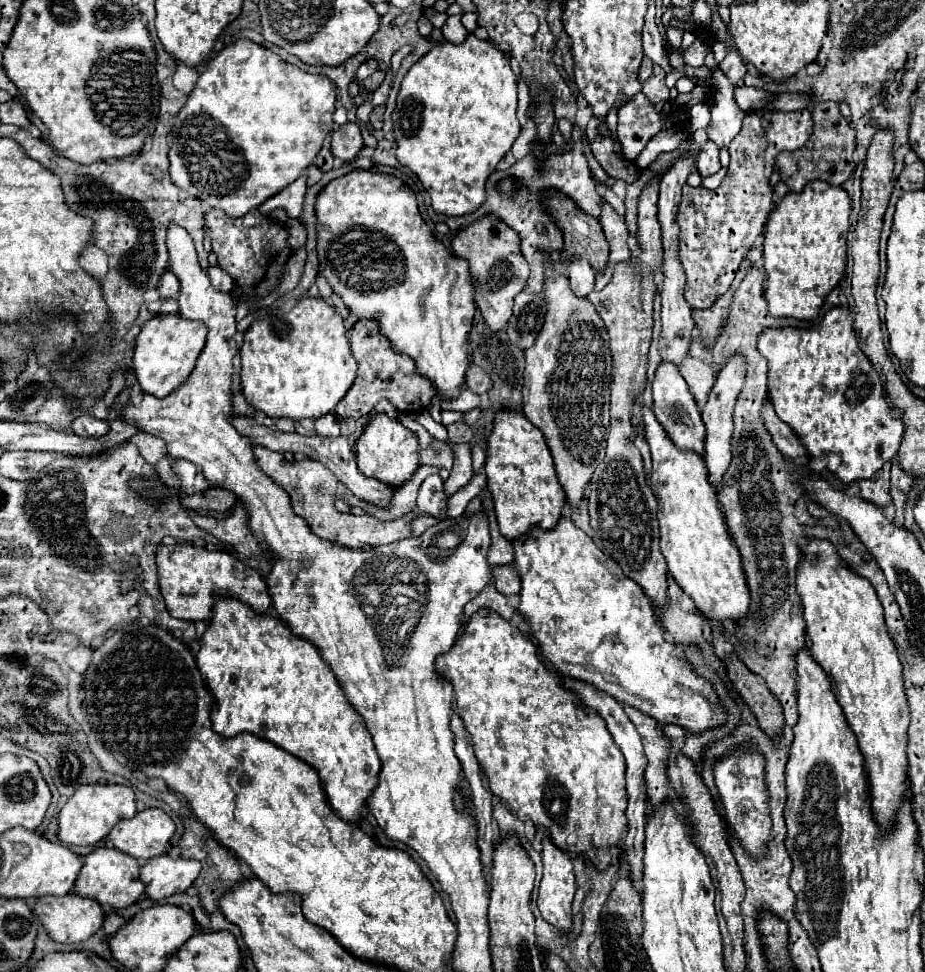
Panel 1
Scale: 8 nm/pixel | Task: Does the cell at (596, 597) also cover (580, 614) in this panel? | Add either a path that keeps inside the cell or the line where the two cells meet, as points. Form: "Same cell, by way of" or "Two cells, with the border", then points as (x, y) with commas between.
Same cell, by way of (589, 608)

